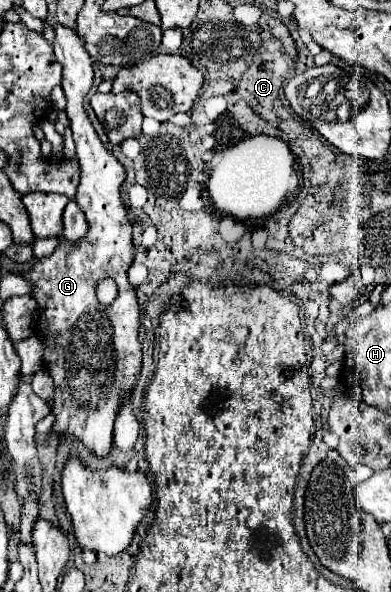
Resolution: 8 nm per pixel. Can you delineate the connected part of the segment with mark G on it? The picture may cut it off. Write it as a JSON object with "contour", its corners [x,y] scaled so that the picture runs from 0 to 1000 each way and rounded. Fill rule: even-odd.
{"contour":[[[143,41],[138,44],[138,95],[164,111],[164,132],[159,149],[169,159],[169,193],[179,199],[179,216],[189,223],[194,240],[194,270],[205,277],[205,314],[194,324],[194,341],[210,351],[210,358],[225,368],[225,395],[205,409],[174,409],[161,400],[151,402],[148,419],[133,432],[92,439],[87,453],[61,463],[87,483],[82,503],[97,510],[102,520],[102,541],[97,557],[118,571],[118,591],[113,591],[113,618],[123,632],[138,639],[138,689],[143,716],[133,723],[138,733],[179,733],[199,743],[210,743],[246,770],[271,770],[286,753],[286,733],[292,733],[292,709],[297,696],[307,689],[307,679],[322,662],[343,655],[343,645],[358,632],[363,615],[363,588],[353,578],[353,510],[348,510],[348,490],[327,480],[327,449],[343,439],[343,416],[338,416],[338,382],[327,372],[327,358],[317,351],[307,314],[322,301],[317,280],[266,250],[256,240],[220,186],[215,186],[215,166],[235,149],[240,139],[240,118],[230,91],[215,84],[215,71],[205,71],[205,57],[189,51],[174,51],[169,44]],[[256,470],[286,470],[302,480],[302,503],[281,517],[261,517],[246,503],[246,476]]]}

